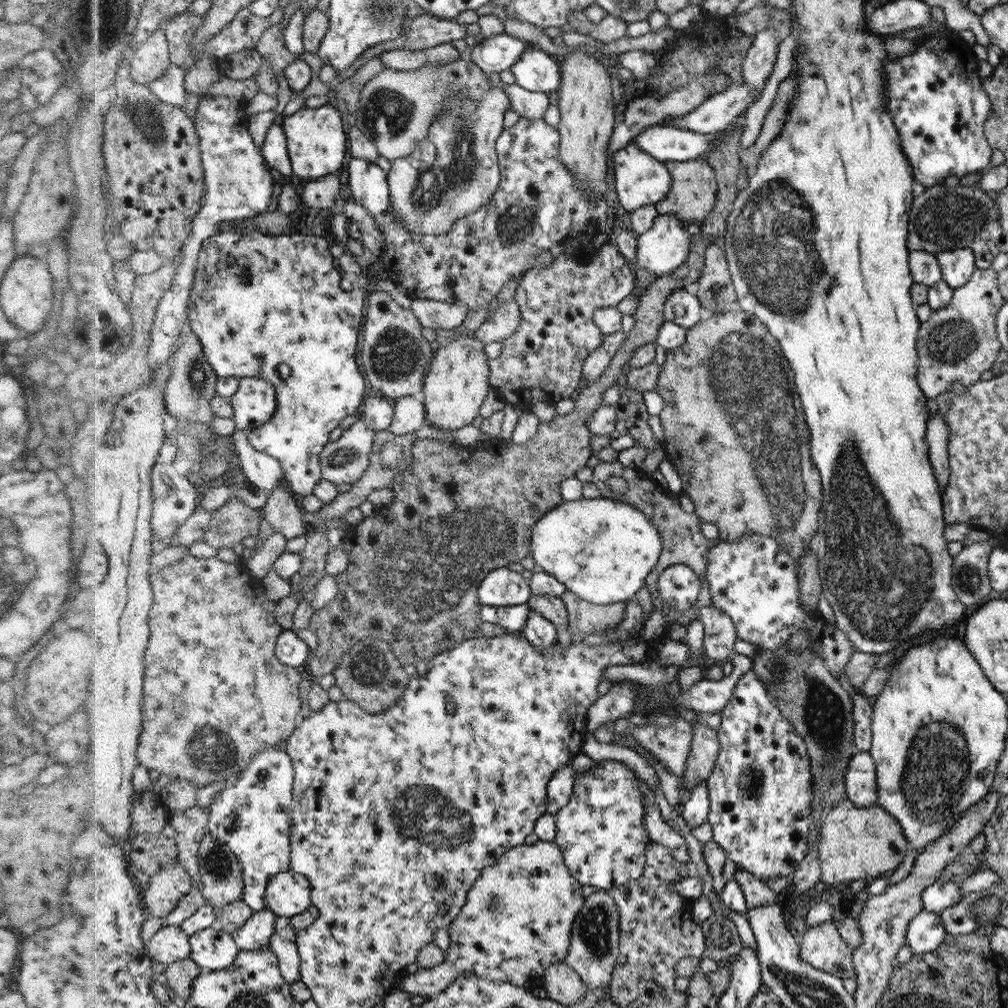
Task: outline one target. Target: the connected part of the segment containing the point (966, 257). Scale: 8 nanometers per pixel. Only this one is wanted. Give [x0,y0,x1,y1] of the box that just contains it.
[936,248,976,290]

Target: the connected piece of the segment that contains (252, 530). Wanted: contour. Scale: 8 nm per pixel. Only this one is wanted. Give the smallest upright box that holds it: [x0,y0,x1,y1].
[203,496,261,549]

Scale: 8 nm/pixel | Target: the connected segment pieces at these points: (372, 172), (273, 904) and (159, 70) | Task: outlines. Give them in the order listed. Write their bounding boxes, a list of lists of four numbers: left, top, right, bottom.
[[349,157,389,221],[268,870,314,917],[126,28,173,85]]

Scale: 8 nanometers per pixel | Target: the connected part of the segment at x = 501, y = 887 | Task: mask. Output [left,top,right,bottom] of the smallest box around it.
[400,841,584,998]

